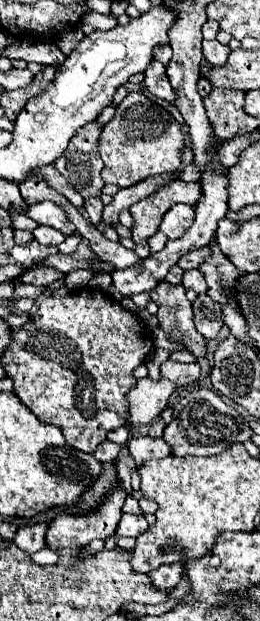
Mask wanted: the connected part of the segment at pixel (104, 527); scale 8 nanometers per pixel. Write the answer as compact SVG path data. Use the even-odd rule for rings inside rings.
M118 483L114 493L104 499L98 513L90 515L58 515L46 533L46 547L56 549L78 549L94 539L106 539L116 531L122 517L122 503L126 499L124 487Z

